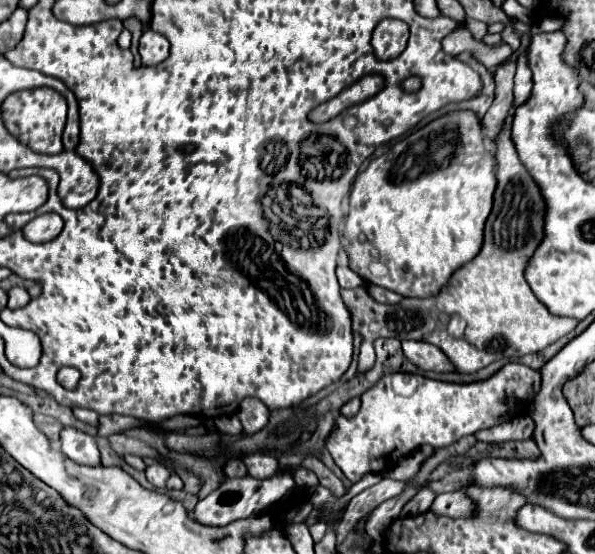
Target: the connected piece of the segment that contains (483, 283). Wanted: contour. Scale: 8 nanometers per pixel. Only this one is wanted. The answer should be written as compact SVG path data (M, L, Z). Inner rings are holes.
M513 117L505 121L505 129L497 141L495 205L485 221L485 237L479 255L461 265L451 275L449 283L433 297L403 299L399 305L381 305L369 297L367 287L341 291L343 303L351 309L353 331L363 335L357 373L365 373L373 367L376 353L371 343L377 337L427 341L437 345L459 373L473 373L501 357L517 359L527 353L537 353L567 335L579 323L571 317L551 315L547 307L537 301L523 277L527 259L543 239L545 207L535 181L517 157L511 141L511 121Z

